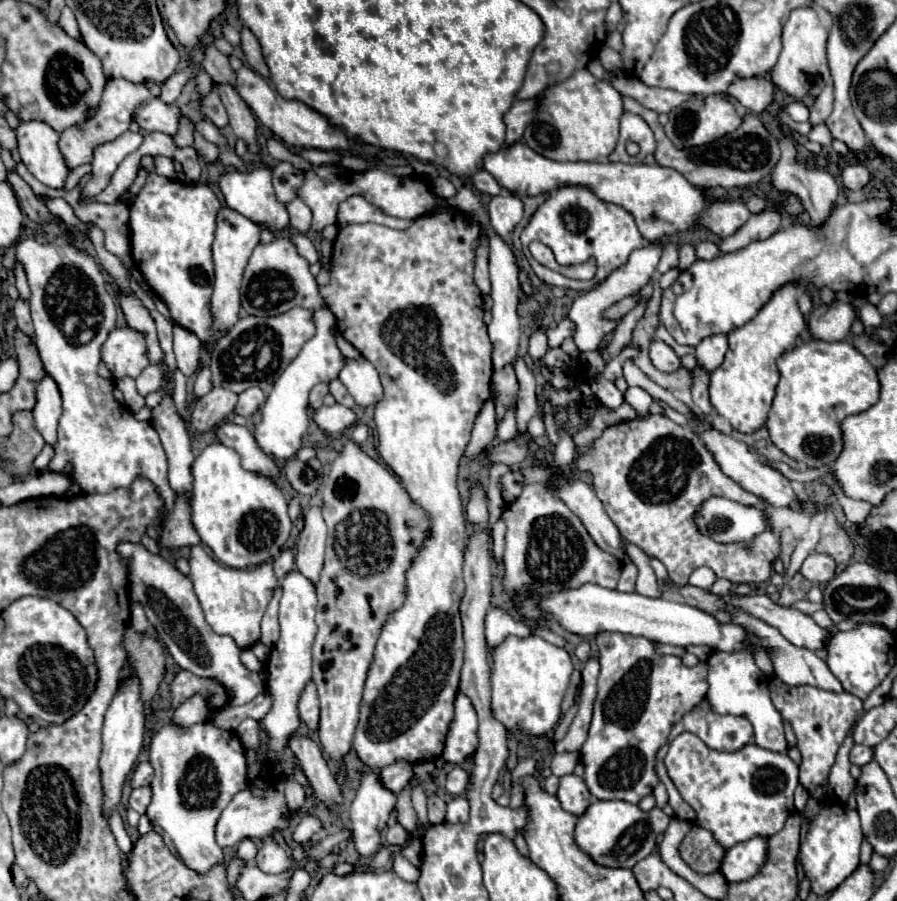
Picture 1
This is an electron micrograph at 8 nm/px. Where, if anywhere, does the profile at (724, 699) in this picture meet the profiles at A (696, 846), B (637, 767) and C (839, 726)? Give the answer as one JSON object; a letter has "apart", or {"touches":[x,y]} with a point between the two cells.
{"A":"apart","B":{"touches":[706,679]},"C":{"touches":[773,702]}}

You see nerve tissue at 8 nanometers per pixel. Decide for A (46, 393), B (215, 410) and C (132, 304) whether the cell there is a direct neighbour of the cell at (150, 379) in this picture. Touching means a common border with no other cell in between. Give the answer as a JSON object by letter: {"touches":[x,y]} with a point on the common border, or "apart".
{"A":"apart","B":"apart","C":{"touches":[156,361]}}

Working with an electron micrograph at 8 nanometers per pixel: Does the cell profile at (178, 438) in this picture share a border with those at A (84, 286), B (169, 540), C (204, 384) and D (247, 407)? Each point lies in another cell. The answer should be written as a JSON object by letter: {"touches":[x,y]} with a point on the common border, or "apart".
{"A":{"touches":[165,455]},"B":{"touches":[184,494]},"C":"apart","D":"apart"}

